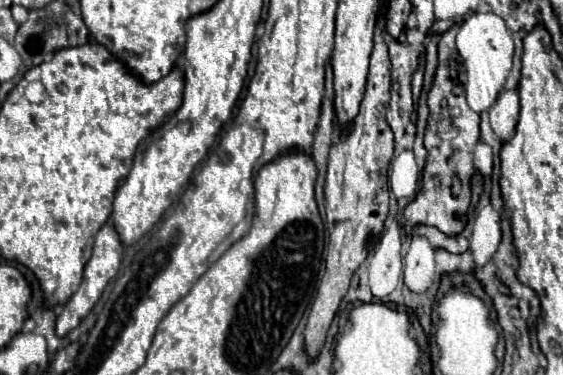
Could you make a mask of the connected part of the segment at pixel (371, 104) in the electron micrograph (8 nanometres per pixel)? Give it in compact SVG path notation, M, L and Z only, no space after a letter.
M377 27L365 95L359 105L359 115L351 121L347 131L339 131L337 141L331 145L329 153L329 169L325 181L325 199L327 199L325 211L329 227L327 271L319 285L319 295L313 303L305 327L305 349L311 357L315 357L325 343L327 329L339 309L343 295L349 289L351 275L365 261L369 251L379 243L383 235L383 223L389 211L387 167L393 155L393 131L385 119L391 99L389 89L391 89L391 61L385 43L385 31Z

